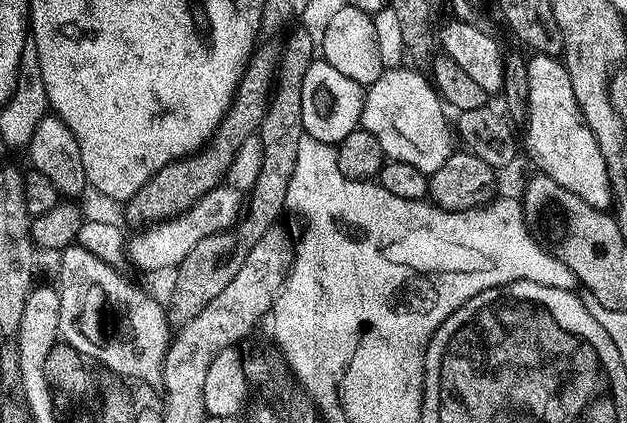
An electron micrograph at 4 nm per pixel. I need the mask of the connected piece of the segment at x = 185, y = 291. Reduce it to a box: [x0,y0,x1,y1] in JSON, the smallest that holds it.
[172,30,315,320]

